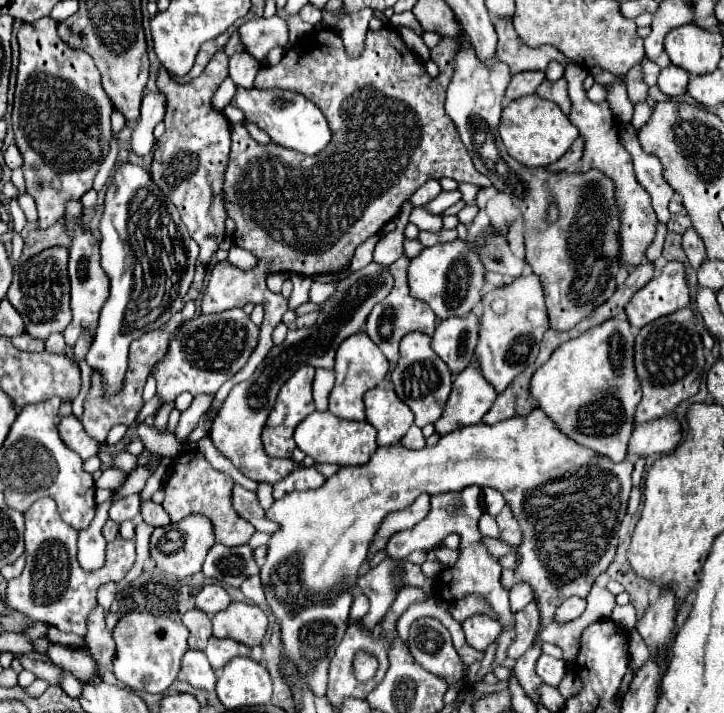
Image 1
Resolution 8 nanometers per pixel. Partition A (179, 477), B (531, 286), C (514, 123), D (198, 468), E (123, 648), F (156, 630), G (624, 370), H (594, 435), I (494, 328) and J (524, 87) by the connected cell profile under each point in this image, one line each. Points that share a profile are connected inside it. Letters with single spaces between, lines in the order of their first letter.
A D
B I
C
E F
G H
J

